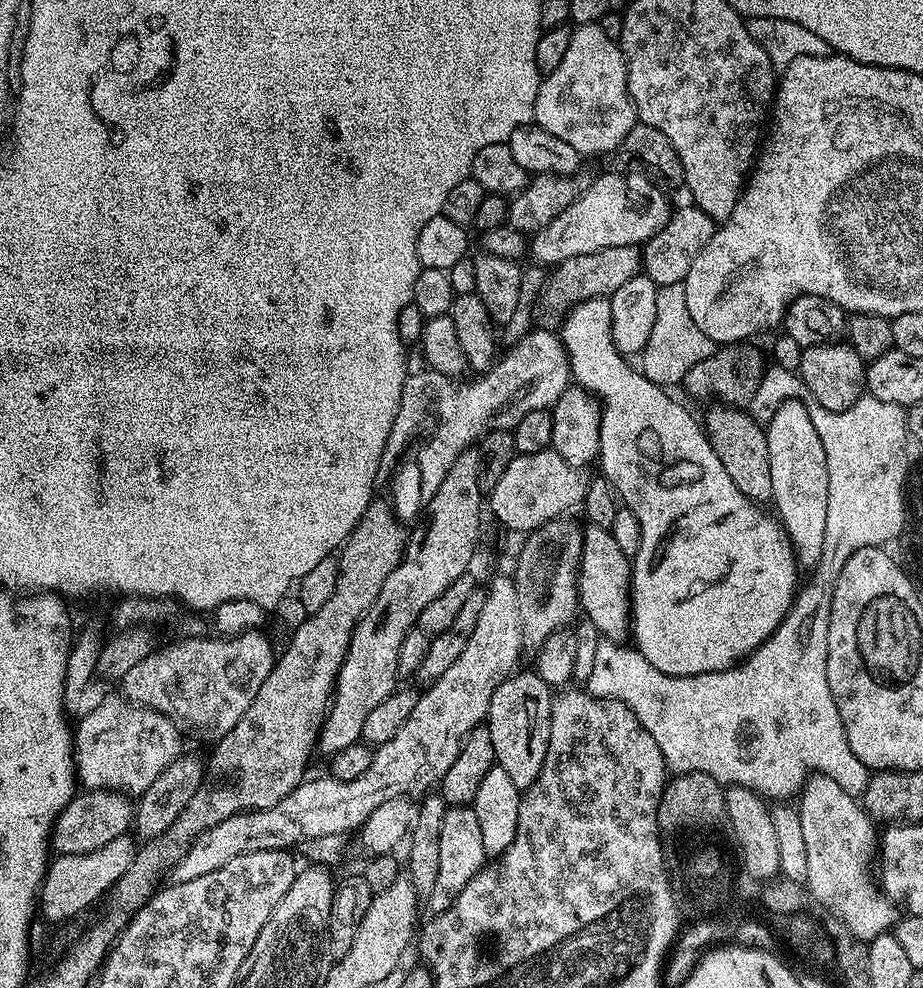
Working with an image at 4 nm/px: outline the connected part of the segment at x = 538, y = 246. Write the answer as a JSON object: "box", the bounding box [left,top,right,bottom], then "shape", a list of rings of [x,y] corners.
{"box":[530,172,670,266],"shape":[[[608,172],[600,176],[589,188],[585,187],[576,201],[554,222],[534,233],[530,240],[530,256],[540,266],[555,266],[566,258],[578,254],[594,254],[606,246],[643,246],[662,226],[670,215],[668,200],[652,184],[631,184],[624,176]]]}

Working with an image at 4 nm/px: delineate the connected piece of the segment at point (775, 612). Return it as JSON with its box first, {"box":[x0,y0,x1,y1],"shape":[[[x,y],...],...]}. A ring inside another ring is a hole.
{"box":[560,297,798,676],"shape":[[[605,297],[588,299],[576,304],[566,315],[564,323],[560,327],[560,337],[567,351],[569,373],[573,381],[582,388],[587,389],[593,396],[602,401],[602,415],[600,417],[600,455],[598,457],[599,471],[605,480],[609,480],[612,489],[622,501],[623,507],[628,508],[634,518],[638,518],[638,526],[641,530],[638,554],[631,557],[632,562],[632,586],[630,599],[632,602],[632,614],[630,617],[630,636],[634,641],[636,651],[643,654],[646,662],[654,666],[654,670],[662,670],[664,674],[671,676],[693,676],[694,674],[706,674],[707,672],[725,672],[735,664],[745,660],[758,646],[762,646],[778,630],[780,623],[786,618],[786,614],[792,609],[793,599],[798,591],[796,584],[796,572],[798,565],[796,553],[792,543],[789,542],[784,532],[784,525],[775,515],[767,516],[763,507],[753,504],[734,482],[730,482],[730,474],[726,474],[726,466],[718,458],[714,446],[708,440],[707,431],[702,427],[699,419],[695,420],[674,397],[671,391],[665,390],[661,385],[655,384],[650,378],[646,378],[643,371],[631,368],[629,361],[621,356],[616,348],[612,336],[612,315],[610,314],[611,301]]]}

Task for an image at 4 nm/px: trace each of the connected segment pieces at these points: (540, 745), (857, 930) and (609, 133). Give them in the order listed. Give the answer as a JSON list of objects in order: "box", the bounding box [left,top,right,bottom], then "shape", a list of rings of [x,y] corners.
[{"box":[486,670,553,790],"shape":[[[520,670],[507,676],[498,686],[498,690],[494,690],[494,698],[490,698],[486,727],[490,730],[490,742],[494,742],[496,764],[502,770],[506,770],[506,774],[510,774],[514,786],[521,790],[529,788],[542,770],[542,762],[546,758],[546,746],[550,742],[550,710],[553,695],[553,689],[535,670],[528,672]]]},{"box":[798,774,898,942],"shape":[[[819,774],[809,775],[808,779],[805,780],[802,791],[799,793],[798,801],[798,811],[800,814],[800,821],[802,822],[802,835],[804,841],[806,841],[806,878],[808,883],[806,885],[808,891],[812,893],[812,896],[817,900],[822,907],[827,908],[833,913],[845,925],[845,927],[852,933],[853,936],[859,941],[871,942],[874,938],[885,935],[895,925],[898,919],[898,913],[896,913],[897,905],[893,901],[885,898],[877,889],[874,887],[872,889],[872,884],[868,879],[873,879],[874,876],[874,857],[878,852],[878,828],[874,823],[871,816],[864,811],[861,801],[855,796],[846,794],[846,790],[842,790],[842,786],[838,786],[838,782],[834,782],[829,776],[821,776]]]},{"box":[535,23,638,157],"shape":[[[599,23],[572,28],[570,46],[553,72],[540,82],[535,127],[562,138],[581,157],[600,156],[619,149],[638,122],[628,93],[626,62],[619,43],[602,34]]]}]

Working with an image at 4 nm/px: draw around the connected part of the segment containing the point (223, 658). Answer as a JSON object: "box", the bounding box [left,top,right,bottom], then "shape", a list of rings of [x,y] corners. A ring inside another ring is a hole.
{"box":[121,630,276,742],"shape":[[[248,630],[232,637],[203,636],[199,638],[179,639],[178,643],[160,651],[151,651],[128,673],[121,678],[121,693],[141,707],[152,708],[170,718],[181,733],[194,734],[210,739],[210,742],[220,740],[230,732],[241,720],[262,683],[269,677],[270,670],[276,661],[276,650],[273,650],[269,640],[260,630]]]}

